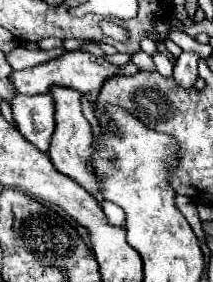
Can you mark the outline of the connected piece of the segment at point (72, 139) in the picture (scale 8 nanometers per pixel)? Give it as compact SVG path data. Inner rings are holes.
M54 87L50 89L50 95L54 97L54 119L56 119L56 129L54 129L54 137L48 149L48 155L54 163L54 167L74 179L78 185L82 185L88 193L92 195L100 195L98 193L98 179L94 175L94 169L90 165L90 155L92 155L92 127L86 121L86 117L82 115L82 103L80 97L82 93L78 93L76 89L62 89L62 87Z

